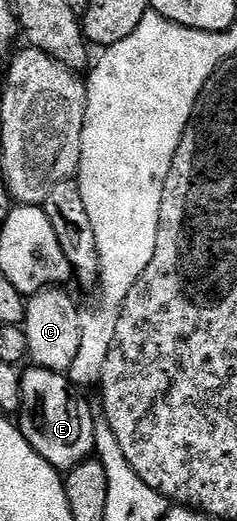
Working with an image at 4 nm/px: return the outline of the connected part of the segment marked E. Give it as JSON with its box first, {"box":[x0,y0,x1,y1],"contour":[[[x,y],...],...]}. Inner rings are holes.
{"box":[16,367,94,471],"contour":[[[30,367],[27,373],[21,374],[21,379],[22,407],[16,414],[16,424],[24,439],[28,439],[30,446],[59,471],[69,471],[80,462],[87,460],[94,449],[94,413],[82,402],[82,397],[78,394],[81,392],[71,383],[69,376],[51,369]]]}

